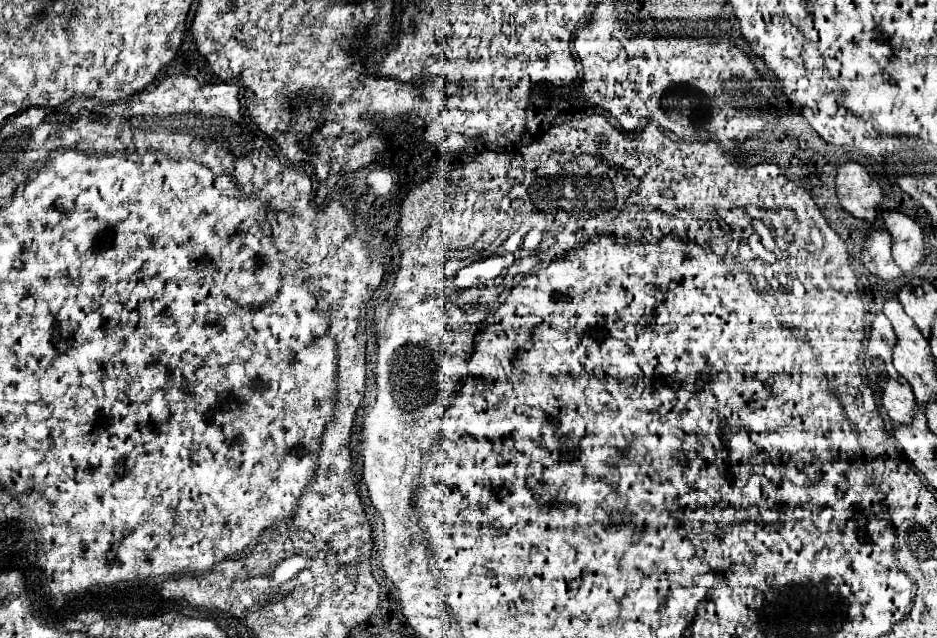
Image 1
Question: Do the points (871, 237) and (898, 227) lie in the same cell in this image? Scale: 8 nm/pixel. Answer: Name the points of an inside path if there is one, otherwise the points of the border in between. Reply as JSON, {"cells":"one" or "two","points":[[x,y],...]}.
{"cells":"two","points":[[887,230],[890,233],[890,236],[893,240],[892,256],[894,257],[896,264],[898,264],[898,266],[900,266],[900,268],[905,273]]}

